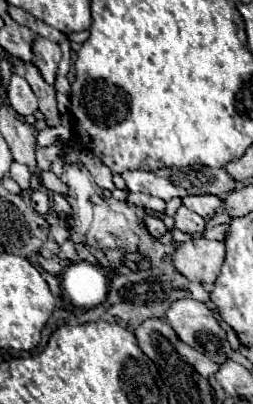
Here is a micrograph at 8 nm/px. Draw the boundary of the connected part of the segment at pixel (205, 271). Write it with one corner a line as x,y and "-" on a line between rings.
193,237
191,241
175,245
175,253
171,257
175,271
201,285
211,285
217,279
223,259
225,245
205,237

